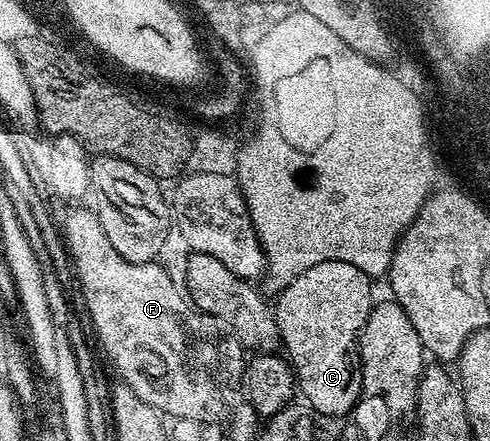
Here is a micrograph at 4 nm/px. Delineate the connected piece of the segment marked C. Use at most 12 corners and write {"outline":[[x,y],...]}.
{"outline":[[348,261],[300,273],[272,310],[306,406],[349,416],[376,302]]}

